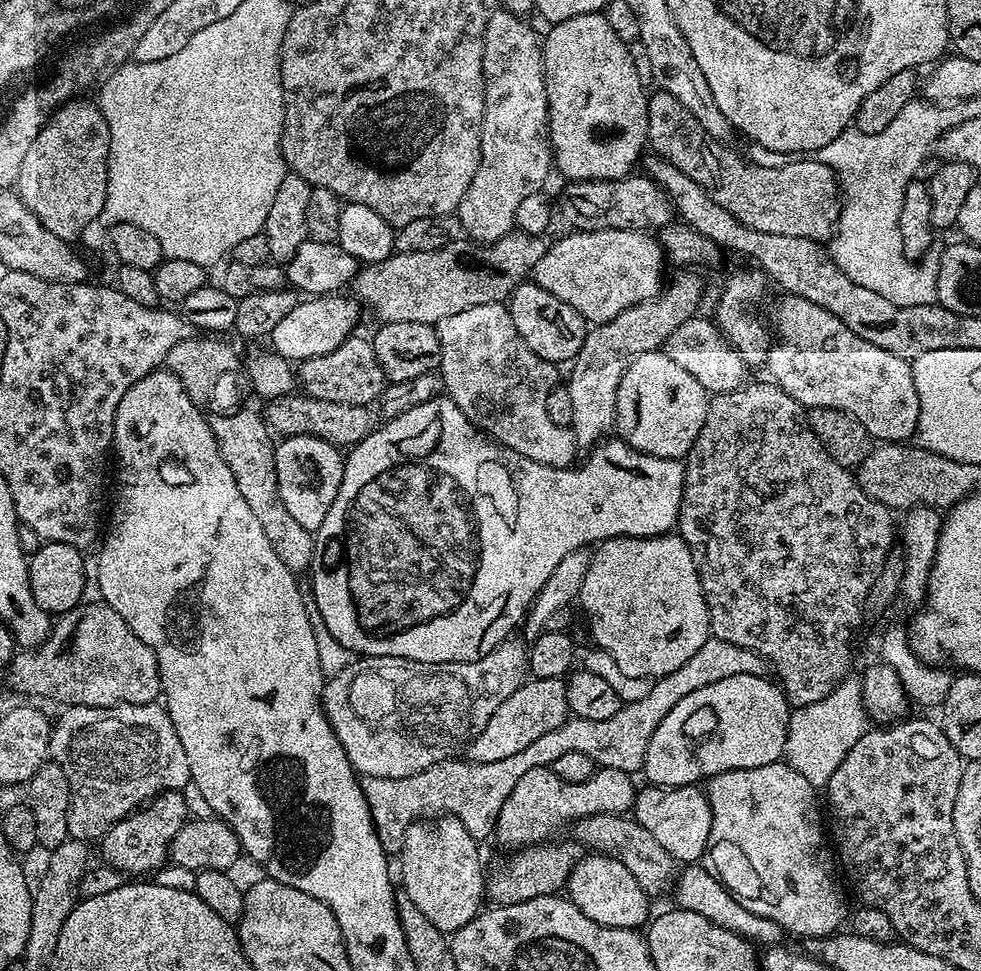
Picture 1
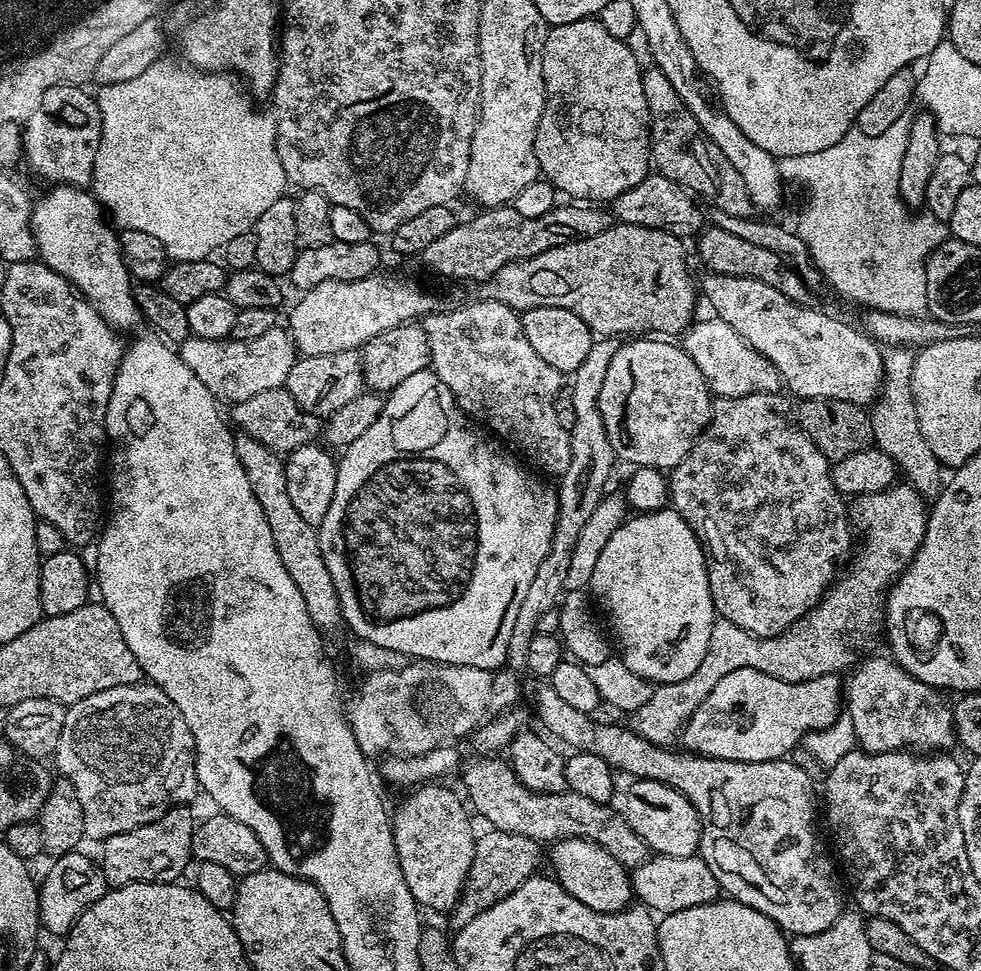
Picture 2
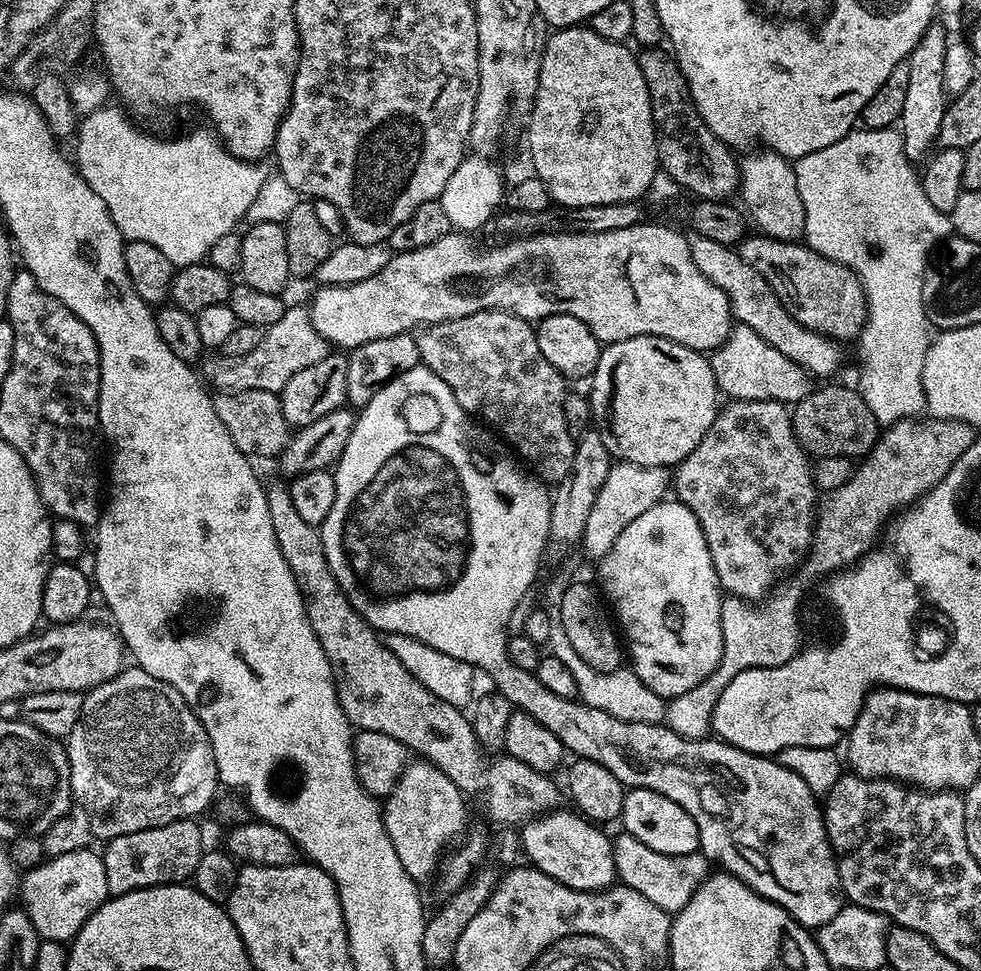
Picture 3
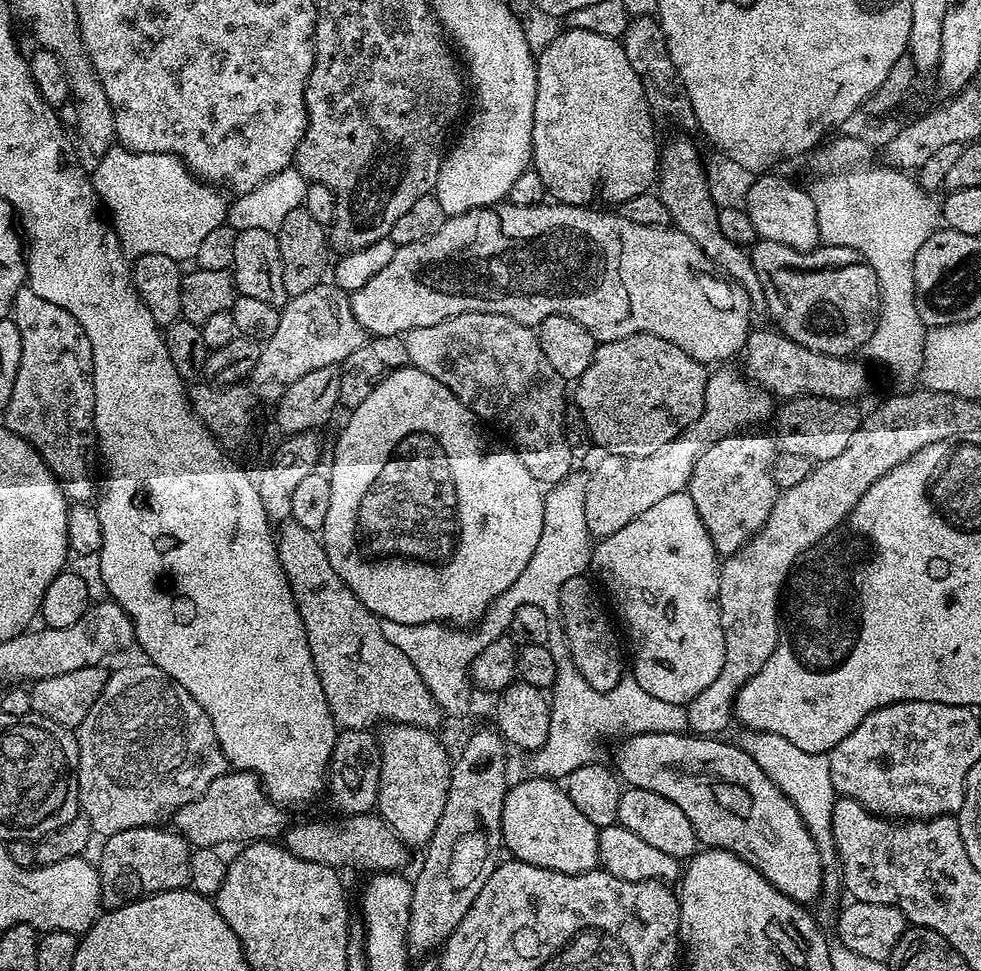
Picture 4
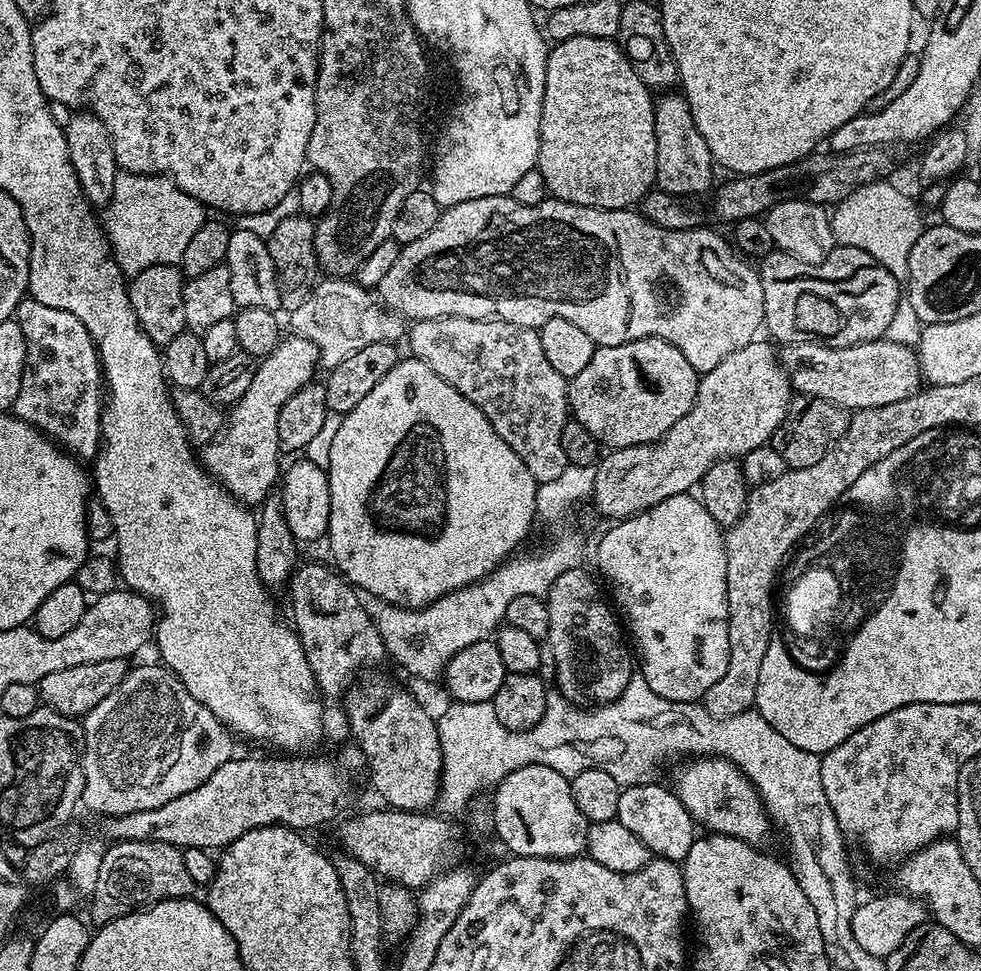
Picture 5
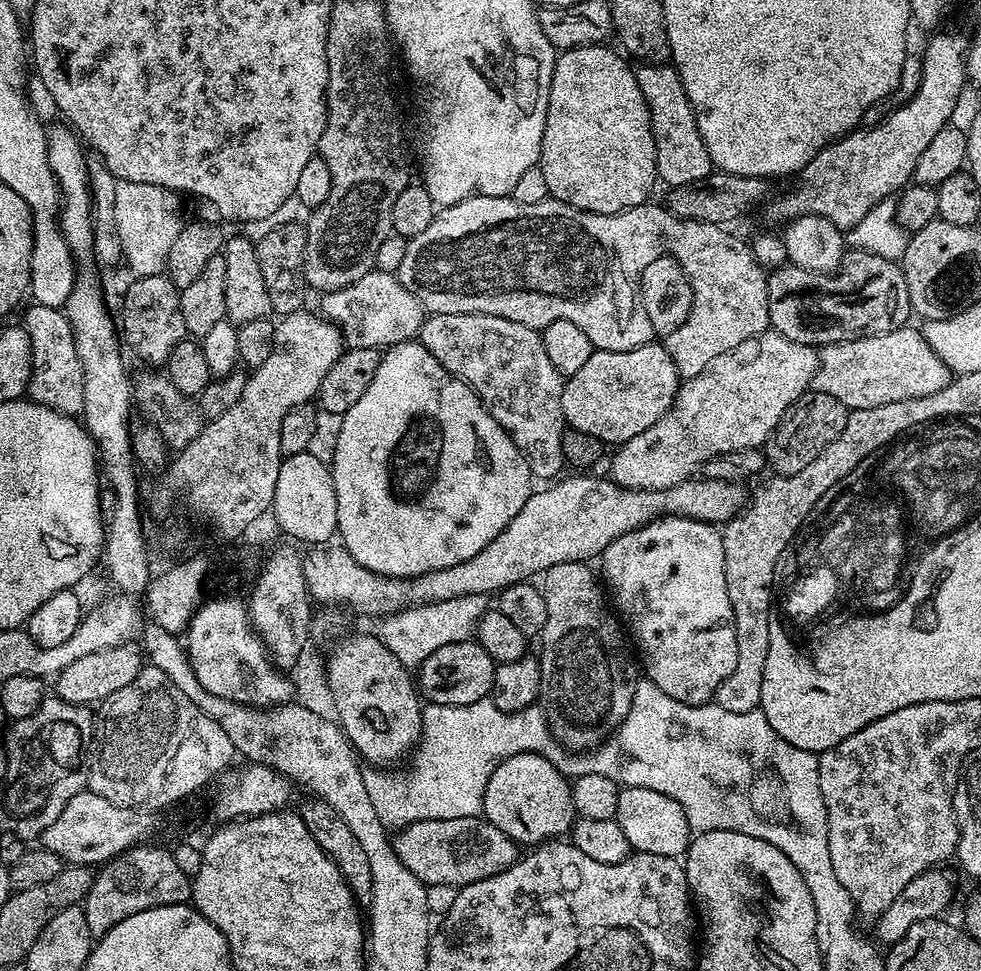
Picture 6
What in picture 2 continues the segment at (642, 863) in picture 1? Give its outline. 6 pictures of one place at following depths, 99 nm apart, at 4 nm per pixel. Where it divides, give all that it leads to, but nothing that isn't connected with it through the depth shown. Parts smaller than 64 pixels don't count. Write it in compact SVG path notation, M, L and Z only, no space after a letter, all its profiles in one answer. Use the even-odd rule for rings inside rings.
M476 758L468 769L465 767L464 788L468 791L466 800L474 809L475 815L489 820L491 827L510 834L525 835L539 842L555 842L566 838L586 838L598 846L610 850L614 858L631 870L648 859L650 849L648 843L628 825L628 819L619 811L615 812L612 804L593 802L590 798L582 798L582 794L570 791L535 792L526 787L516 777L511 763L504 758Z

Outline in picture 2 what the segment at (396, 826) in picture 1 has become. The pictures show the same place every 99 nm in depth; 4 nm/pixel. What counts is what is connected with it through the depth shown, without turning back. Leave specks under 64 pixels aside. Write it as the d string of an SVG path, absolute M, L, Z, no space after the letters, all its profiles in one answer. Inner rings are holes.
M718 618L710 630L708 653L706 658L702 658L698 670L694 670L694 674L690 674L690 678L686 678L682 682L655 685L652 689L650 702L646 702L646 706L642 706L638 711L631 713L631 727L635 728L639 736L646 737L652 744L675 745L675 740L677 743L681 739L683 730L688 724L688 719L694 714L694 710L698 710L698 706L702 706L702 702L706 702L706 694L710 694L710 690L714 690L714 686L718 686L718 682L722 682L722 678L726 678L726 674L734 674L734 670L749 668L750 670L758 670L762 674L770 674L770 678L778 678L795 684L802 680L813 680L819 676L836 674L836 666L838 666L838 674L840 674L840 664L834 664L834 662L812 664L812 662L824 662L824 658L826 656L820 654L820 648L818 648L818 656L814 656L814 648L810 646L810 638L798 638L798 642L796 642L794 636L788 636L785 633L774 637L753 636L742 626L734 626L734 622Z

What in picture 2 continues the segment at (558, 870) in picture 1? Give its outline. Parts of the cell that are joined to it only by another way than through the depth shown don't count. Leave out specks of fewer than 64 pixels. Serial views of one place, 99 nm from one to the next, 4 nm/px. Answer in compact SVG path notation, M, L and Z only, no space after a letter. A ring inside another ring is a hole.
M487 829L477 837L474 860L471 862L470 872L467 874L466 882L463 884L462 894L449 913L448 919L453 931L460 931L470 924L490 906L496 905L502 898L508 897L532 875L539 871L542 860L541 843L525 835L510 834L508 831Z

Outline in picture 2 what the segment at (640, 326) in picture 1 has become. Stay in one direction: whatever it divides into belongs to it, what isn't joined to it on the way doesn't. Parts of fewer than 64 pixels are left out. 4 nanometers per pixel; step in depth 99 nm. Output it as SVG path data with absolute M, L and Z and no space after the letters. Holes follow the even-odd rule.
M612 338L597 339L590 346L590 354L582 361L582 366L578 366L576 372L571 373L572 380L572 424L570 420L570 470L566 470L558 480L558 518L556 519L556 530L550 550L546 558L542 558L542 566L538 566L538 574L534 574L534 582L530 582L530 590L526 590L526 598L522 598L522 606L518 606L518 618L514 618L514 634L510 634L510 646L508 647L508 664L514 666L522 658L527 657L530 650L530 638L534 638L538 632L538 622L542 619L542 614L558 607L566 589L569 587L568 575L572 572L572 555L576 552L576 543L581 543L584 536L586 522L590 522L590 514L598 506L598 502L606 494L604 488L608 484L608 479L612 476L612 467L618 464L614 446L610 446L610 438L606 434L606 422L602 422L600 413L600 395L602 394L602 378L606 378L606 366L610 366L610 358L614 358L617 341Z

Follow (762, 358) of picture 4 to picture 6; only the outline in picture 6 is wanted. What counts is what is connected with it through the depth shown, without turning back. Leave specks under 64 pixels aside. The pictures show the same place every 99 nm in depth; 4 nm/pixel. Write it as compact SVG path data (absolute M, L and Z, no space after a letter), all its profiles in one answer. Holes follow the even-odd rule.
M912 326L841 344L826 344L819 349L818 355L820 364L811 387L830 394L830 398L838 398L838 402L850 410L926 398L926 394L938 394L942 386L954 379L942 358L934 354L930 342L926 342L923 331L916 329L915 332Z

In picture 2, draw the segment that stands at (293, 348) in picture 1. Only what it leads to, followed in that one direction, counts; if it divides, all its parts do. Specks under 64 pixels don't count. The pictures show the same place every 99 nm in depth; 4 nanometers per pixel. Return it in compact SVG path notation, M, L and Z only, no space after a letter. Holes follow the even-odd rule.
M367 276L354 282L318 282L318 286L307 289L304 296L292 308L288 316L286 331L296 343L300 356L317 356L318 354L334 354L338 350L360 350L375 335L397 327L399 324L419 321L429 315L437 307L436 300L430 293L424 292L420 284L412 280L399 280L396 276Z

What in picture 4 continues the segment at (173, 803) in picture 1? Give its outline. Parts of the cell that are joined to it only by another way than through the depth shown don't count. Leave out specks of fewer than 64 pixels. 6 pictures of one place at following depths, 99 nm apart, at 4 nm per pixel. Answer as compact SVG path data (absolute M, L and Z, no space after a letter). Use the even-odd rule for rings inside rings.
M149 826L146 828L131 828L107 837L103 841L104 853L98 859L100 874L100 903L105 909L121 908L146 896L155 896L157 892L179 892L189 887L190 862L188 854L190 845L179 832L169 830L164 826Z

